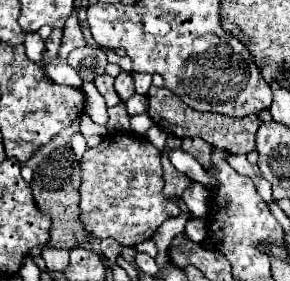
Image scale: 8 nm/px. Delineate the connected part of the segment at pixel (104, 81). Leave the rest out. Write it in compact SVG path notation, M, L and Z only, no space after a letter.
M100 74L100 78L94 78L94 84L96 84L98 92L104 96L108 106L116 106L120 102L120 98L114 90L114 78L110 74Z

